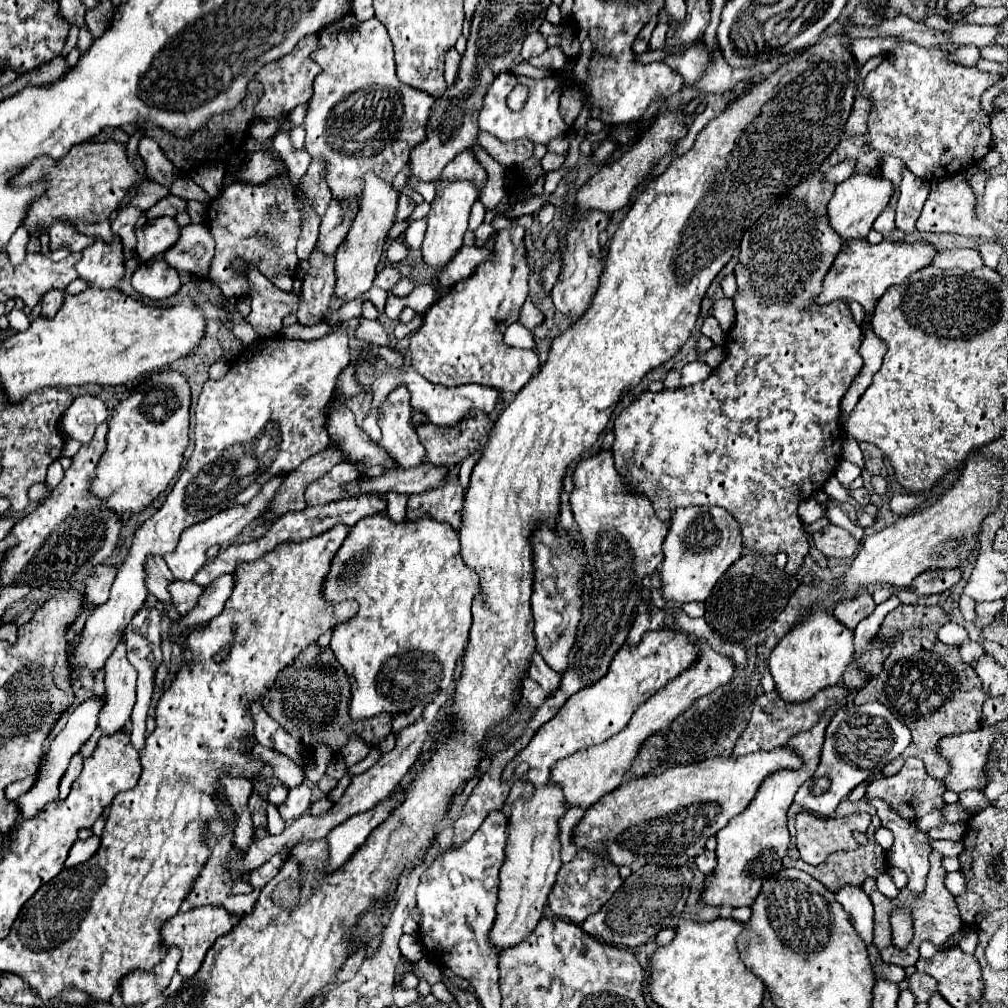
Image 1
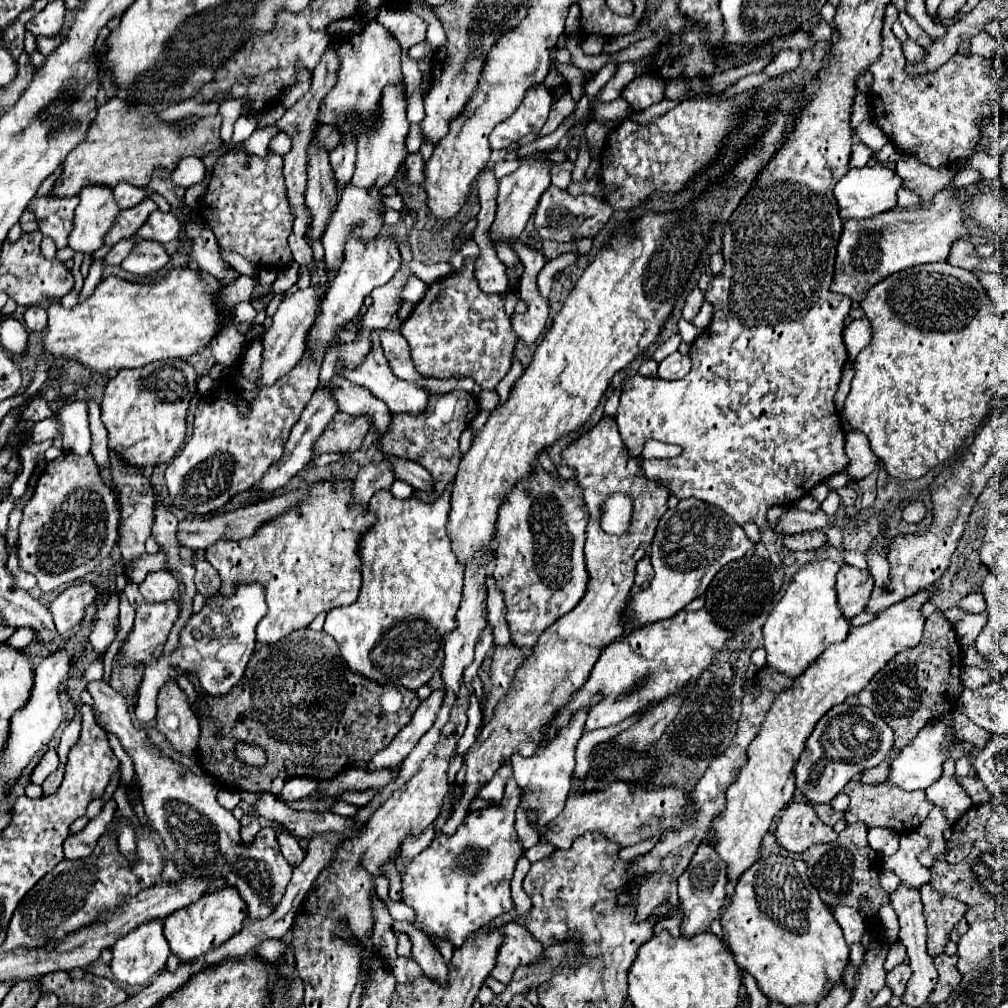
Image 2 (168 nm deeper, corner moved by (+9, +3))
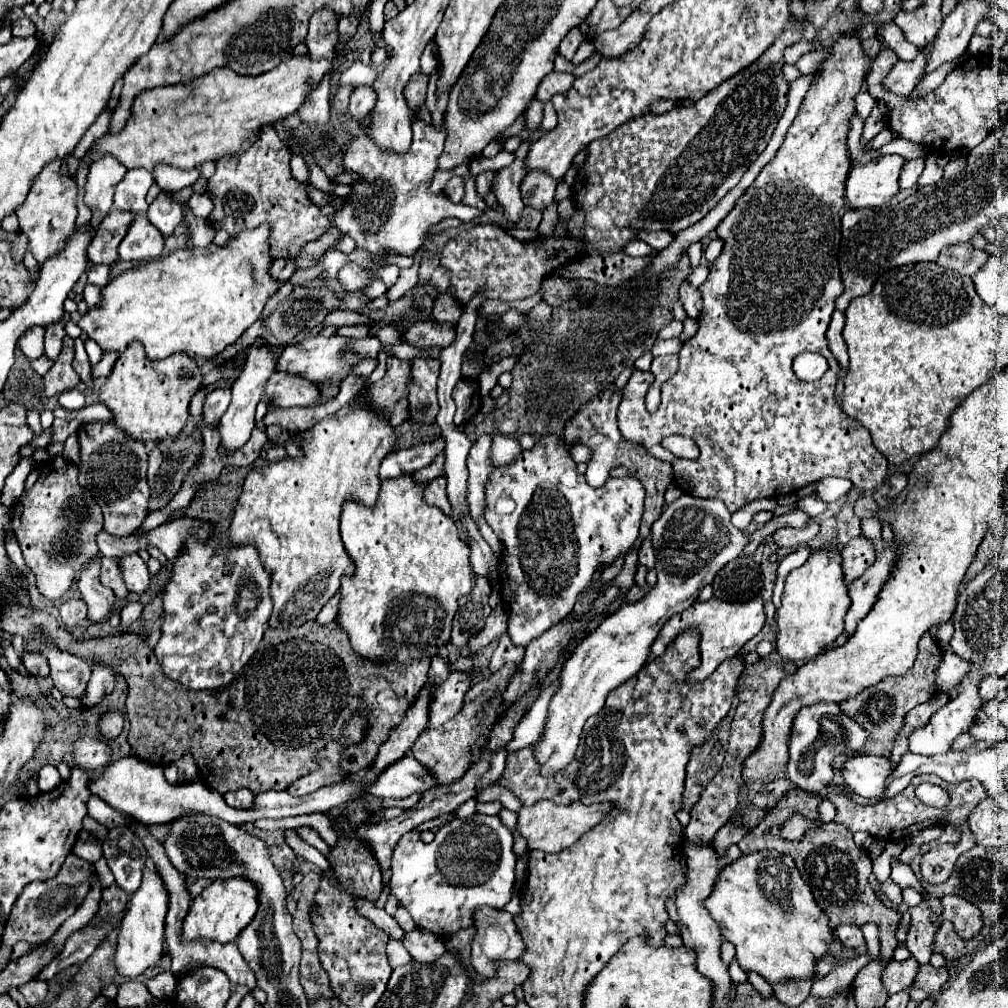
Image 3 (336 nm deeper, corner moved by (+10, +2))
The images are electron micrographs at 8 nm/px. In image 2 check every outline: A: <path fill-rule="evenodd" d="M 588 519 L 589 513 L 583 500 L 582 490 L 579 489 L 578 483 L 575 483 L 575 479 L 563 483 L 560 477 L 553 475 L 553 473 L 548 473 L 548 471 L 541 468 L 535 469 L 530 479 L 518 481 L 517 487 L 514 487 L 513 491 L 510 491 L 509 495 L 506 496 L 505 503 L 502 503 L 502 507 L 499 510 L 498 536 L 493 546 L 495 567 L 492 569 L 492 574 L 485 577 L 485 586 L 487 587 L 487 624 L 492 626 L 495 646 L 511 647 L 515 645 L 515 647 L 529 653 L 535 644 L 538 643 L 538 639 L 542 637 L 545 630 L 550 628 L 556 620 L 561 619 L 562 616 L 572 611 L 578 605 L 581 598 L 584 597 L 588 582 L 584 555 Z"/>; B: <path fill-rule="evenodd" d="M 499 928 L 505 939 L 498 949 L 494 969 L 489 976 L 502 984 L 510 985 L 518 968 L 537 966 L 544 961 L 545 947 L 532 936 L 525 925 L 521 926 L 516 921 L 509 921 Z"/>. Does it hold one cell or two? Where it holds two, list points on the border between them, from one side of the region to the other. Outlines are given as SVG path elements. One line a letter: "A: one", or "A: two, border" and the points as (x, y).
A: two, border (492, 574), (495, 584), (502, 595), (505, 619), (511, 641), (514, 644)
B: one

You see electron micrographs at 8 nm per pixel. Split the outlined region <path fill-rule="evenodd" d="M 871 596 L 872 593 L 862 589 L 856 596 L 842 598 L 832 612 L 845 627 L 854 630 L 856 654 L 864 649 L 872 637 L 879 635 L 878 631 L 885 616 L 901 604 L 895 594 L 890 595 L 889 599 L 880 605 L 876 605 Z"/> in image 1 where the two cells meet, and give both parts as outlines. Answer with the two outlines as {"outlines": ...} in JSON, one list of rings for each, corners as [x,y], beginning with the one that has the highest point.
{"outlines":[[[[866,589],[860,590],[856,596],[842,598],[834,608],[832,614],[843,623],[845,627],[854,630],[857,625],[869,617],[873,610],[877,608],[873,601],[872,593]]],[[[890,595],[889,599],[883,601],[877,608],[873,610],[873,613],[869,617],[862,619],[862,621],[854,629],[854,649],[858,654],[866,643],[874,636],[878,636],[878,631],[883,624],[885,616],[888,615],[893,609],[899,606],[901,601],[897,595]]]]}

